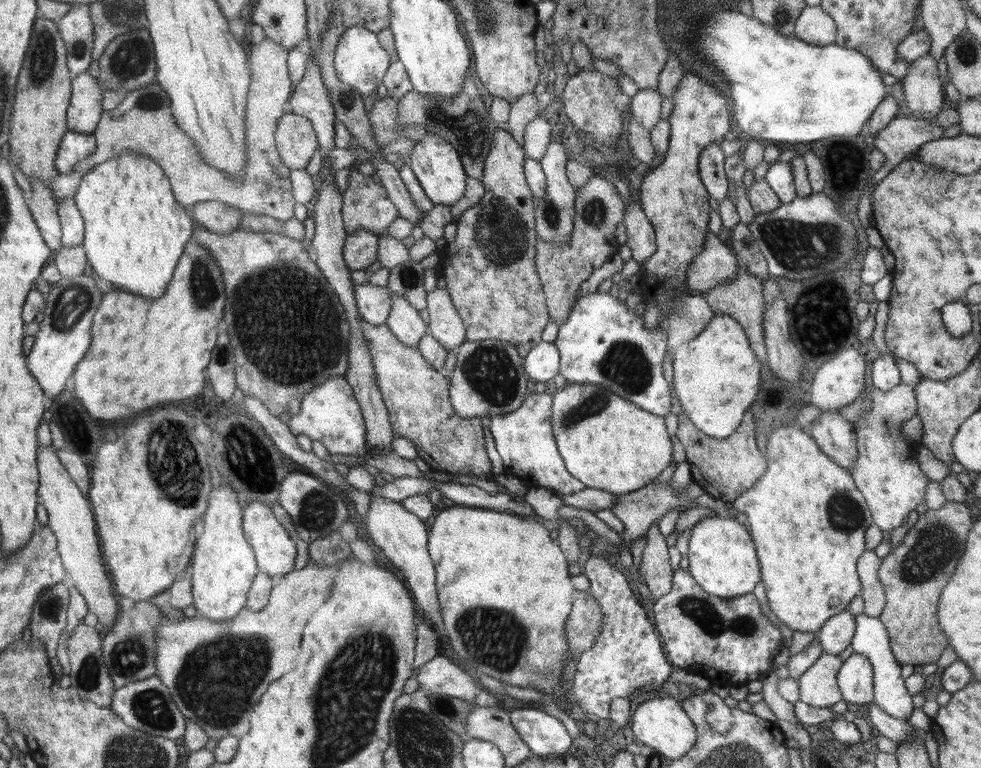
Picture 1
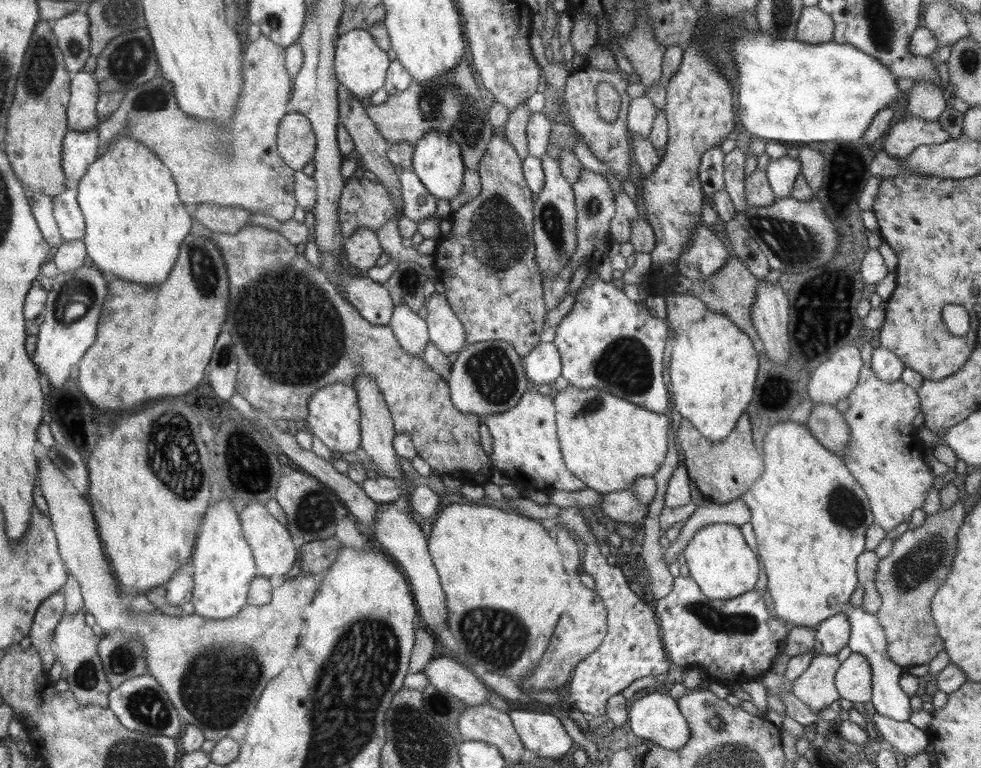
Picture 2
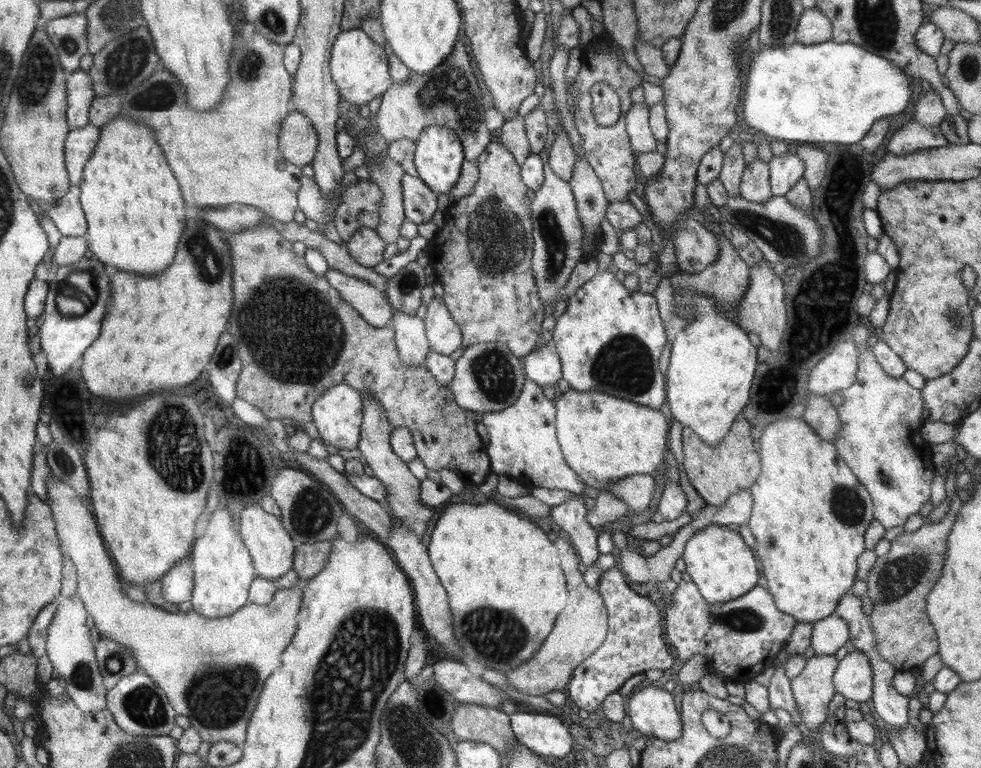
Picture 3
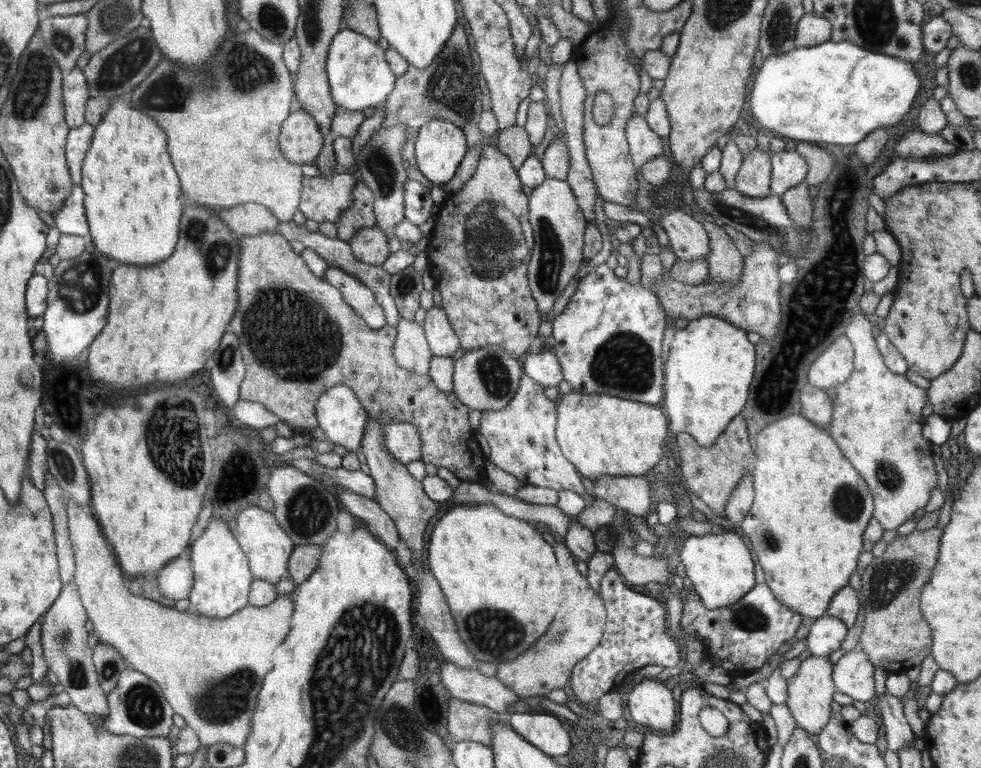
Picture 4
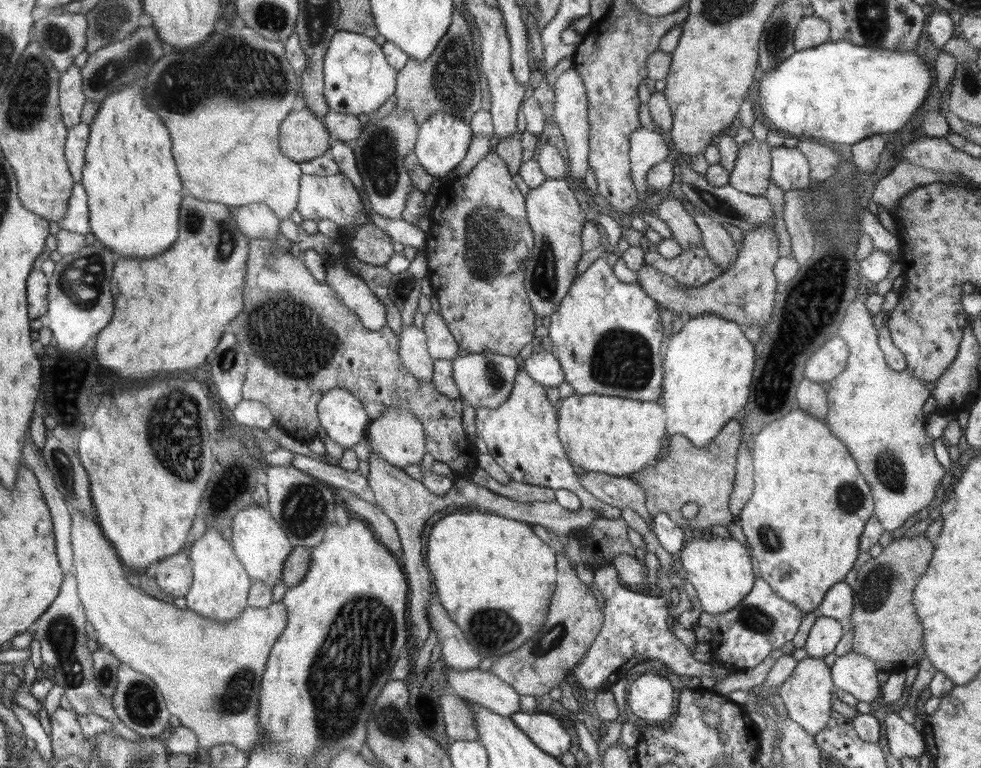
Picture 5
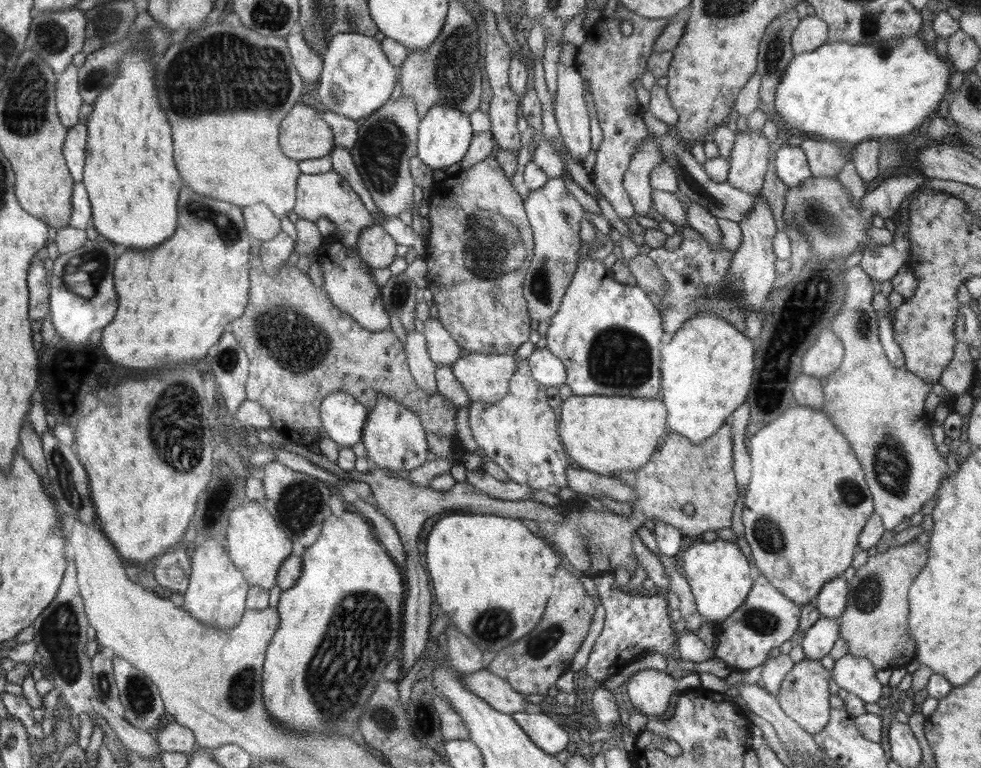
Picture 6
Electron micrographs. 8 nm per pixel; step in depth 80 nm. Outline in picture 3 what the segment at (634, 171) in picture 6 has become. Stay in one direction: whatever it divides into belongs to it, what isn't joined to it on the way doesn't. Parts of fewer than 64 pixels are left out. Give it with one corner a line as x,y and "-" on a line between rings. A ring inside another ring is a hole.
633,103
625,116
625,127
636,156
656,151
658,141
649,125
649,107
645,103

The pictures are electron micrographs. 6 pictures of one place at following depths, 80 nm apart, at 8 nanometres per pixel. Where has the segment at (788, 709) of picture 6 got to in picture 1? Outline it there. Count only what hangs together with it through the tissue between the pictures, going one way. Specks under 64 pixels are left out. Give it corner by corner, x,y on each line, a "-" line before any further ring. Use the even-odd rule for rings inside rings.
823,651
798,679
800,700
816,708
826,708
840,702
843,696
837,683
837,674
842,663
839,655

